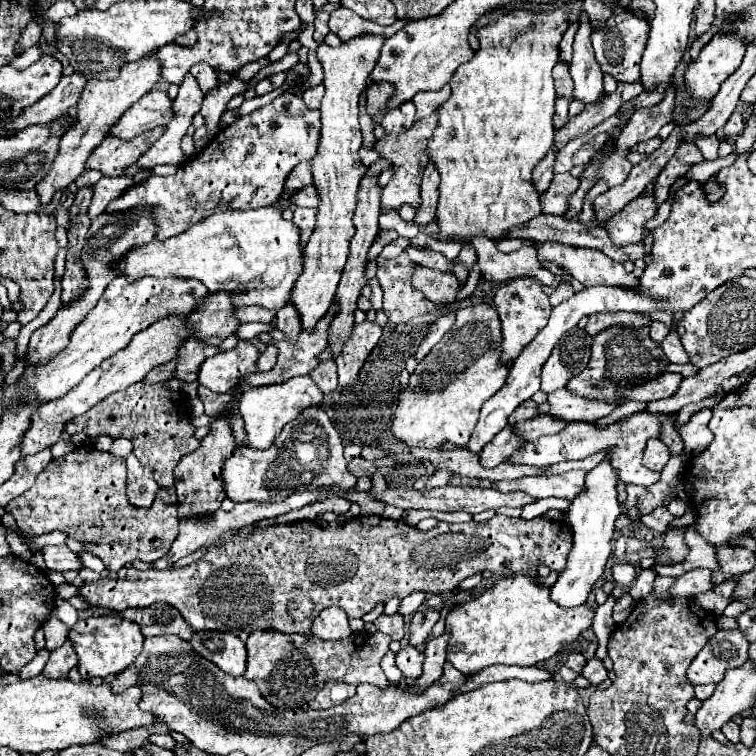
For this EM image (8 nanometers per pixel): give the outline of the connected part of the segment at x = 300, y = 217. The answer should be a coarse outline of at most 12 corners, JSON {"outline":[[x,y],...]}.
{"outline":[[298,207],[294,223],[300,227],[300,243],[315,228],[317,209]]}

